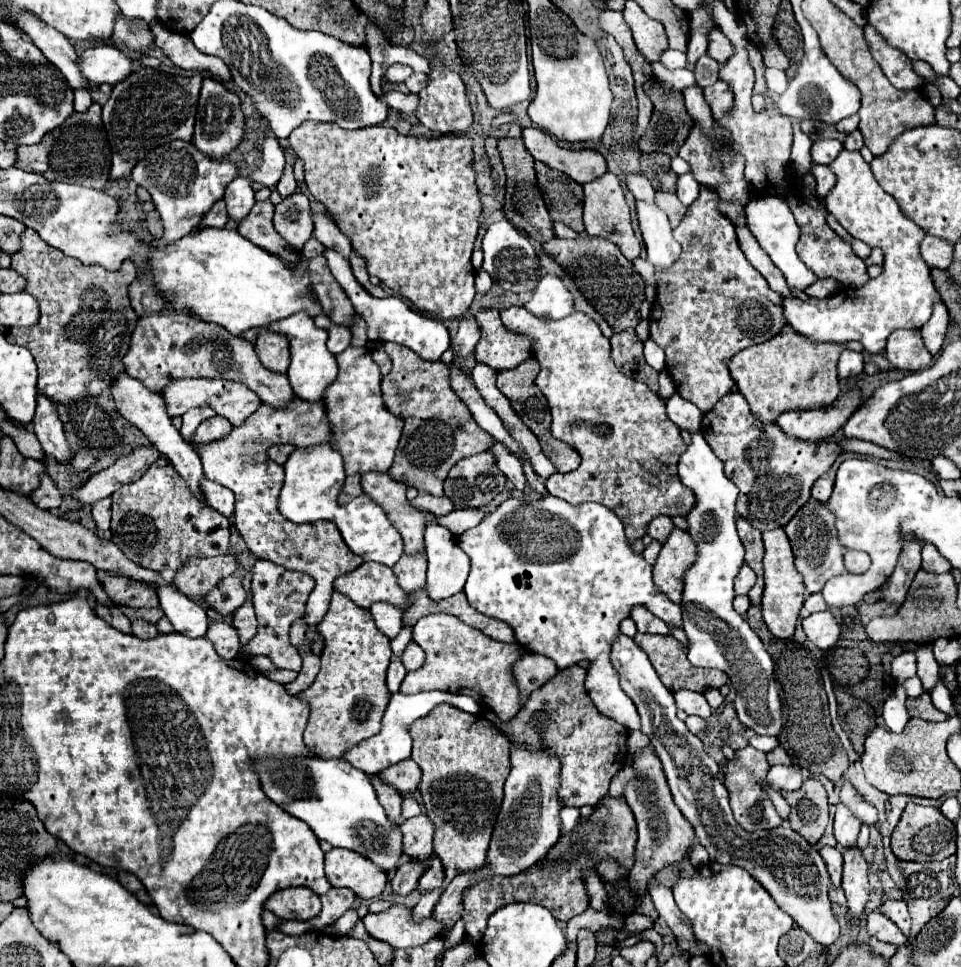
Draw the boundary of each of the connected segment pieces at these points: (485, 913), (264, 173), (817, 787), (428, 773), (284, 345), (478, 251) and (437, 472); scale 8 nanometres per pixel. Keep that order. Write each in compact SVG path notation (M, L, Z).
M604 799L600 807L594 809L590 819L580 819L576 827L564 835L552 851L532 869L528 869L524 875L510 877L510 879L492 879L478 883L476 887L470 887L464 891L464 925L466 933L474 943L480 943L486 931L486 921L488 917L508 905L508 903L518 903L518 901L530 901L538 903L546 909L552 911L552 915L558 921L568 921L570 917L582 913L588 907L588 895L584 889L582 881L582 871L586 869L596 869L596 863L602 857L614 857L618 859L626 869L632 867L634 863L634 845L636 845L636 821L626 805L624 799Z
M266 137L262 145L263 163L252 173L252 181L264 185L264 187L274 187L280 181L280 175L284 171L284 151L280 149L278 141L272 137Z
M810 779L798 791L786 791L782 797L790 805L788 823L808 843L816 845L828 825L828 801L826 789L820 781Z
M438 705L432 713L410 727L414 739L412 759L422 769L420 793L428 817L436 825L434 853L444 867L444 883L438 889L424 891L414 917L432 915L444 887L466 871L478 871L486 863L490 835L502 803L502 787L510 773L510 741L482 715L470 715L450 705Z
M262 329L256 339L256 353L266 369L284 375L290 365L290 343L288 337L270 329Z
M480 227L478 235L474 243L474 250L471 257L471 262L474 269L480 269L482 267L482 237L484 237L484 227Z
M380 343L380 349L392 359L392 371L382 379L382 399L388 411L404 421L402 439L388 475L406 487L430 495L442 495L442 483L448 471L460 461L480 451L488 451L492 435L480 431L464 401L456 399L448 379L448 365L442 361L422 361L408 347Z

